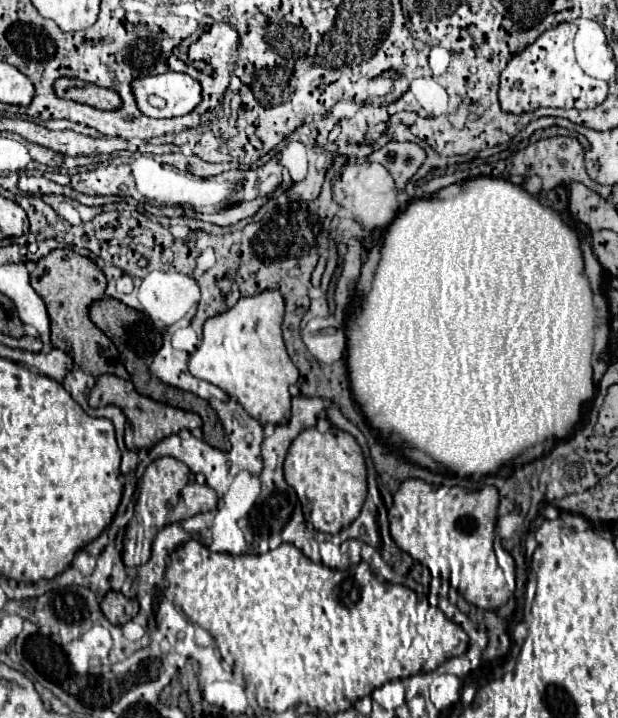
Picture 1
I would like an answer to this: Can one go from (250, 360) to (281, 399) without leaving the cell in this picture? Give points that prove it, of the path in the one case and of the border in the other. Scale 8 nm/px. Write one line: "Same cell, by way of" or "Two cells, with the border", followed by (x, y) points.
Same cell, by way of (278, 387)

